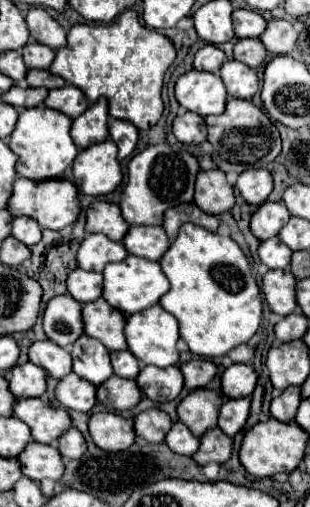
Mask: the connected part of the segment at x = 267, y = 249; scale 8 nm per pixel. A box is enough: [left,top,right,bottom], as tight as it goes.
[258,239,292,269]

